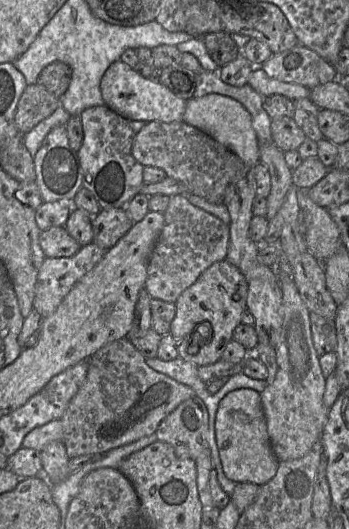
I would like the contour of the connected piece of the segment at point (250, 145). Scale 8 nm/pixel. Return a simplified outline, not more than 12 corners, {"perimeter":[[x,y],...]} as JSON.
{"perimeter":[[231,97],[186,101],[182,121],[260,161],[250,113]]}

